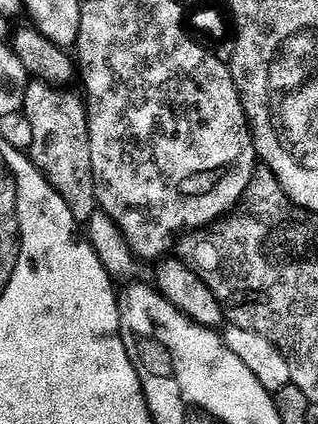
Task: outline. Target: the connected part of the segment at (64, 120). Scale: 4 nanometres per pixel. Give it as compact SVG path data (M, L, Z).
M44 79L30 80L25 88L24 116L29 116L33 124L33 146L27 149L28 156L34 165L44 173L53 188L61 193L71 207L78 223L88 223L94 213L98 212L97 180L93 174L91 163L91 131L89 130L89 106L86 98L80 92L68 93L68 88L58 87Z

